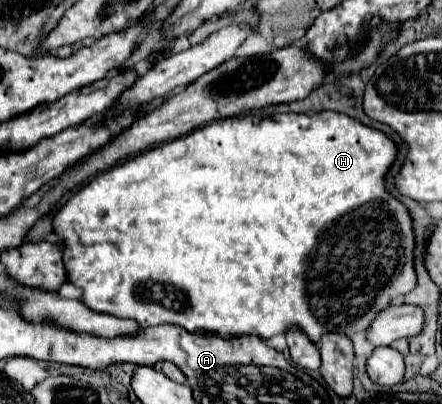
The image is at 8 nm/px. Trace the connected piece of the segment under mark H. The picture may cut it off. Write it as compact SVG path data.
M322 110L318 114L272 114L256 116L244 114L212 122L188 136L158 144L124 164L112 166L112 170L96 174L86 186L82 186L54 216L52 230L62 238L62 260L66 278L70 284L82 290L84 304L94 312L114 314L120 318L132 318L142 328L176 324L188 332L218 332L230 338L232 334L258 334L270 338L286 332L290 326L302 328L312 342L318 342L324 332L364 332L382 308L396 296L408 294L416 286L414 274L414 234L412 220L406 208L384 190L384 174L396 158L396 144L380 130L368 128L358 120Z

